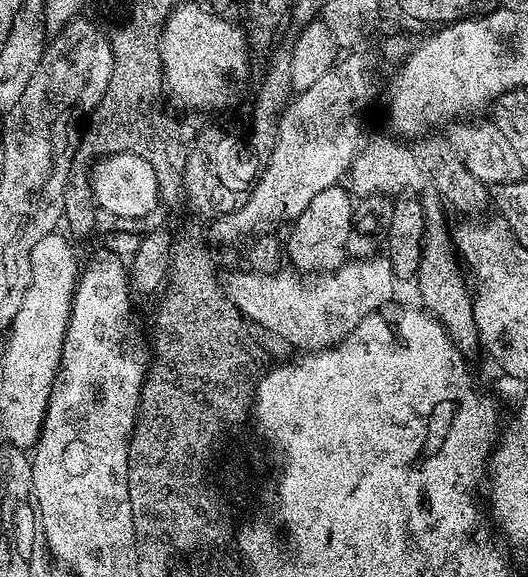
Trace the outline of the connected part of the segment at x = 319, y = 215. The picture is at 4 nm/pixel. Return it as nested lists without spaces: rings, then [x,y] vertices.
[[[337,185],[330,189],[322,189],[322,193],[318,193],[318,197],[314,197],[314,201],[310,201],[310,205],[306,205],[306,209],[291,224],[292,232],[288,235],[288,259],[293,268],[300,273],[327,273],[333,271],[335,267],[341,267],[346,262],[348,255],[348,241],[353,234],[352,225],[352,209],[354,199],[351,194],[347,195],[343,191],[343,186]]]

